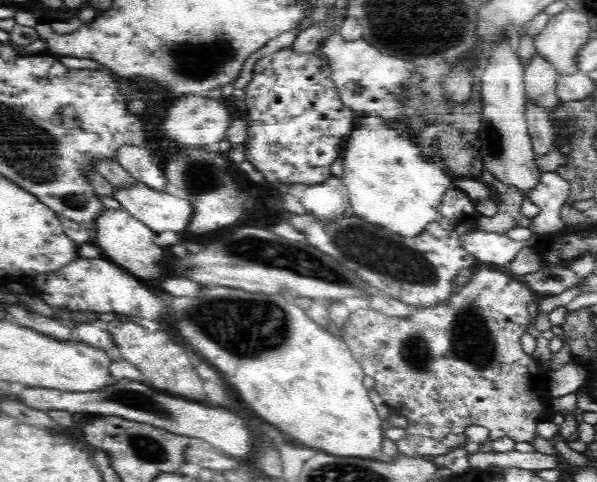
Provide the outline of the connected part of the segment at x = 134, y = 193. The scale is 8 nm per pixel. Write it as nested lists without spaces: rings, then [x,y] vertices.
[[[140,182],[124,185],[124,187],[116,187],[114,189],[114,199],[132,217],[141,221],[155,233],[164,233],[166,231],[184,233],[188,225],[190,225],[192,215],[194,215],[194,206],[192,206],[192,201],[188,196],[171,189],[156,191],[147,185],[142,185]]]

